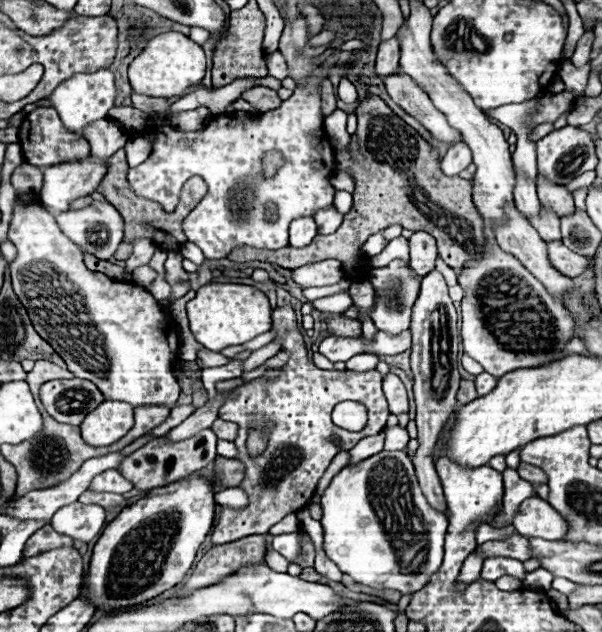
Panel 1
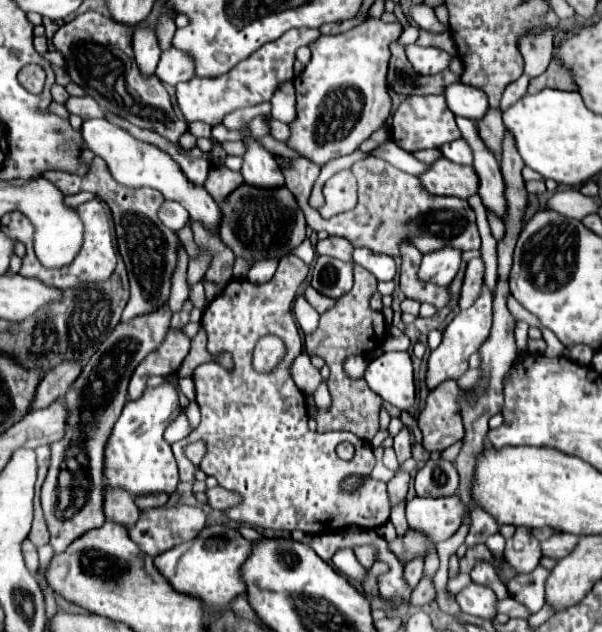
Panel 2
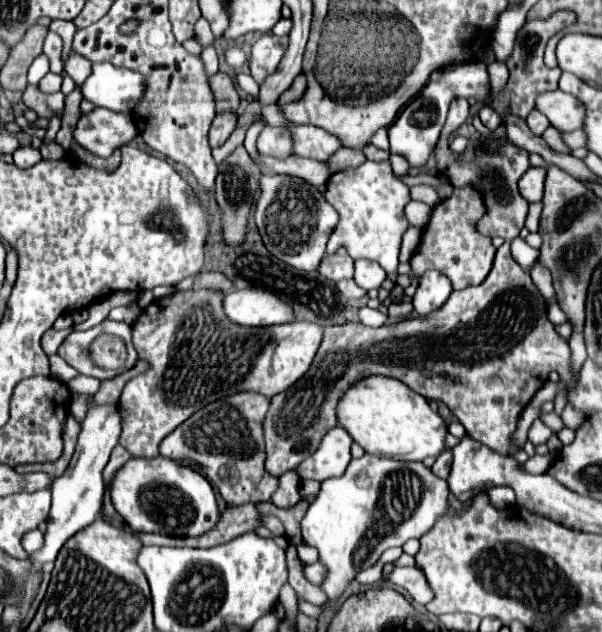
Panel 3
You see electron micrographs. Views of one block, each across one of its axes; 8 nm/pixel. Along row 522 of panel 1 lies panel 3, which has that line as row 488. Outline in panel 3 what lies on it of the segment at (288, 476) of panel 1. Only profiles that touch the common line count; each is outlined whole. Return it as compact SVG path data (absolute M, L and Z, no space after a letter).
M240 392L208 404L184 424L180 424L160 444L160 454L172 458L188 468L200 472L220 492L228 506L246 502L268 502L278 488L278 478L270 476L264 468L264 438L262 420L270 398L256 392Z

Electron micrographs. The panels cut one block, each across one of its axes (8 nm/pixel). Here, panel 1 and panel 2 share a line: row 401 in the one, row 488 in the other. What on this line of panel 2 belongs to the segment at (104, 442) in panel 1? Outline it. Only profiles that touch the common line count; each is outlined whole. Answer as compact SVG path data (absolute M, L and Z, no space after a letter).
M106 488L106 494L104 494L104 512L106 512L106 518L112 520L112 522L120 522L128 528L132 528L140 516L140 510L136 508L134 500L122 492L122 490L112 490L112 488Z

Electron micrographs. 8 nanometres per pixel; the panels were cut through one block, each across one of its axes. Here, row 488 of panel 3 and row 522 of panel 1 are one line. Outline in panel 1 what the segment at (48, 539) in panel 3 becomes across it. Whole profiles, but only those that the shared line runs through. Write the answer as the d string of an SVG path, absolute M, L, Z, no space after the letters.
M68 504L62 506L54 516L52 516L52 528L64 536L70 536L80 542L90 542L100 534L104 528L104 518L106 510L98 508L98 504Z

